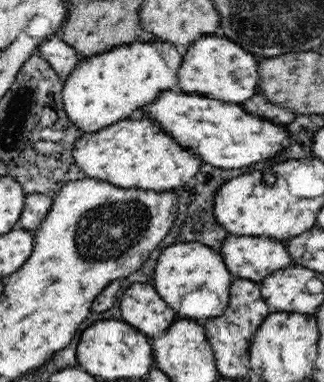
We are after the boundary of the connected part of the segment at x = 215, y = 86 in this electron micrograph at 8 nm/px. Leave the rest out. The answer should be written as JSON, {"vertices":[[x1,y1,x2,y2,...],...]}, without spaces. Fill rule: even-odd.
{"vertices":[[209,35,203,39,197,39,187,55,183,57,183,63,179,67,179,87,185,93,205,93,203,97,209,99,221,99,229,103,243,103,243,99,251,99,255,95,259,79,259,65,255,55,243,51,235,41,225,39,223,35]]}

